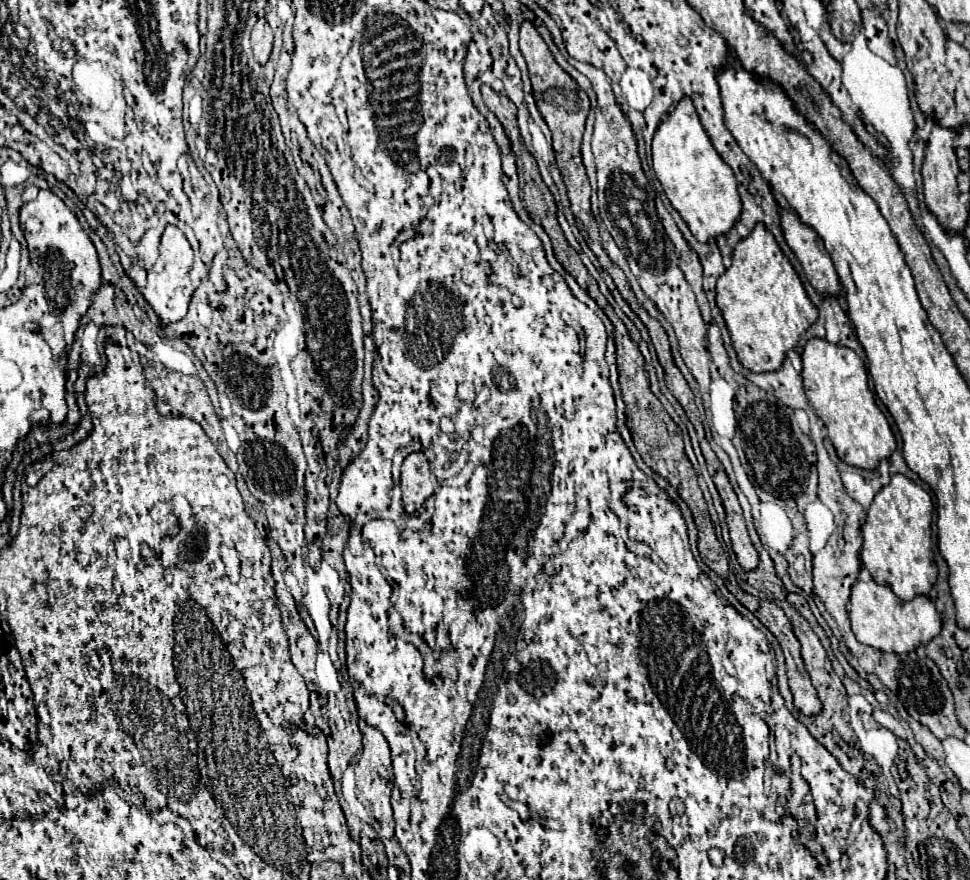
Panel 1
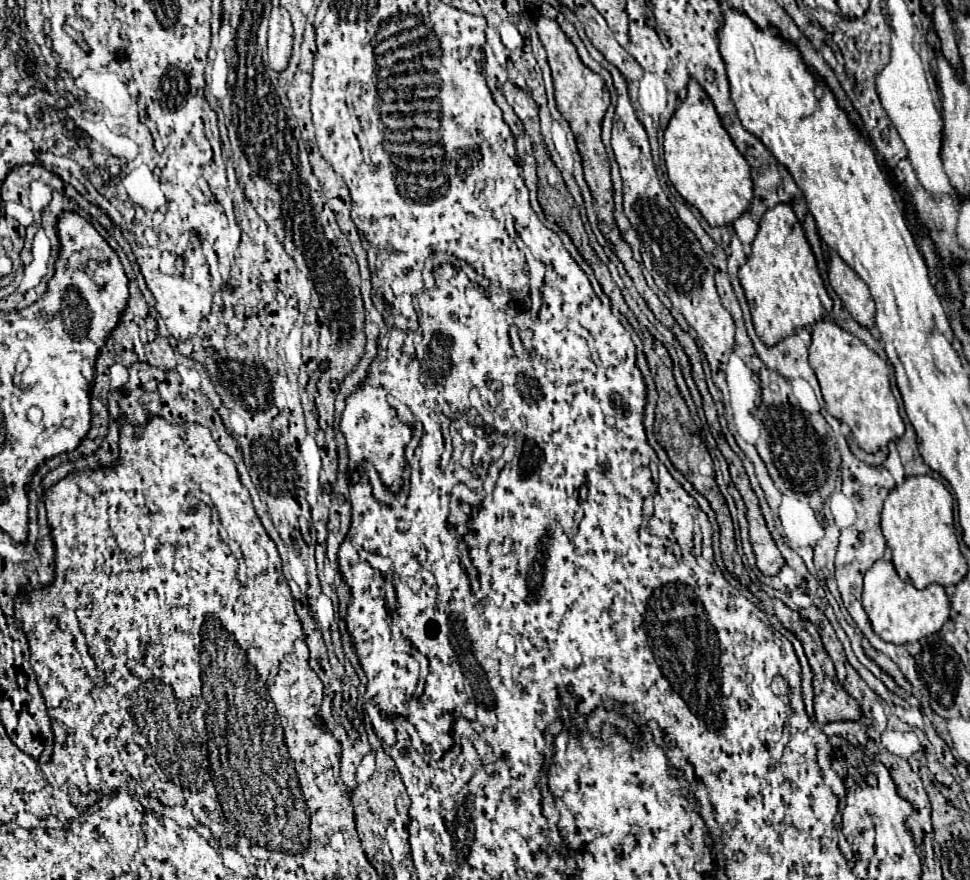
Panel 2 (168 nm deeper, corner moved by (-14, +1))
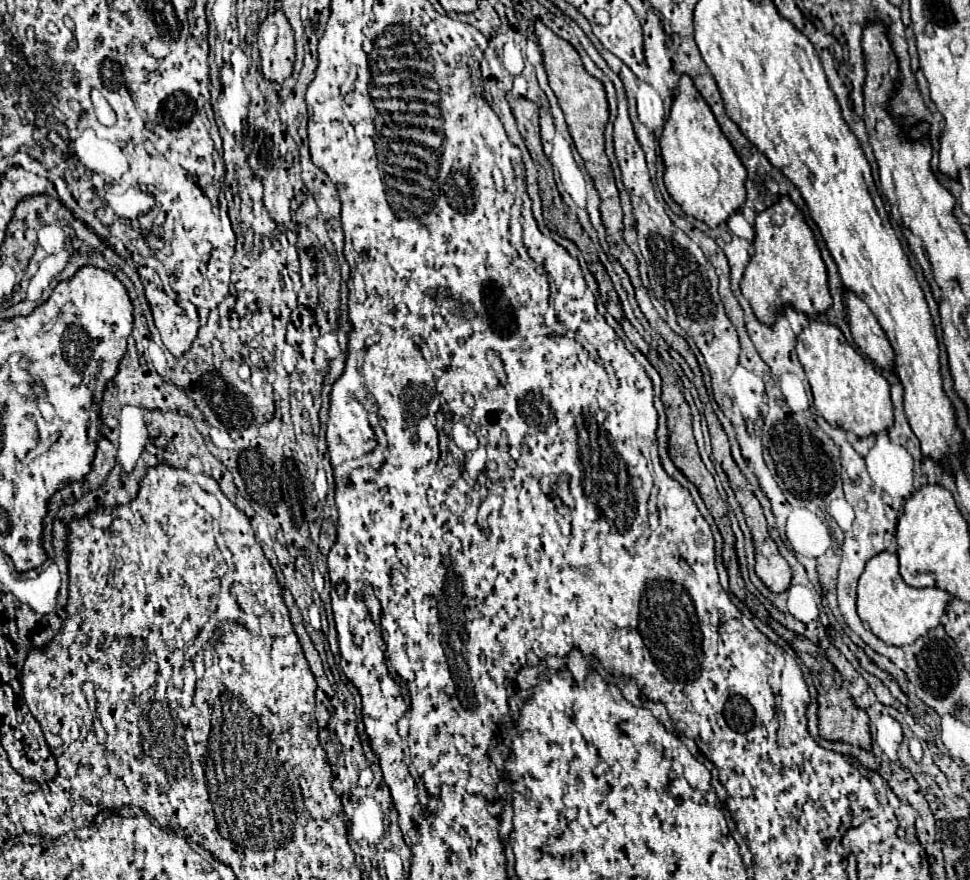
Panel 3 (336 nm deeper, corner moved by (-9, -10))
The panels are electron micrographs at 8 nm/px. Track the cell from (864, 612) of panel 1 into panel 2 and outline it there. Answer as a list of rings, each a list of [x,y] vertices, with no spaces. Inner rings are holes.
[[[878,560],[864,576],[862,606],[870,618],[874,632],[892,644],[910,644],[926,638],[948,622],[950,618],[950,600],[940,584],[930,584],[924,590],[916,590],[912,584],[902,582],[892,566],[892,562]]]

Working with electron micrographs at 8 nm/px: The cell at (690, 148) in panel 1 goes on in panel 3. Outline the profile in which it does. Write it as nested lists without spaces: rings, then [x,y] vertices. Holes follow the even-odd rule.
[[[683,75],[679,81],[659,147],[665,163],[665,187],[673,201],[681,205],[685,215],[691,215],[709,227],[717,227],[741,209],[745,203],[747,169],[721,133],[707,101],[695,89],[689,75]]]

